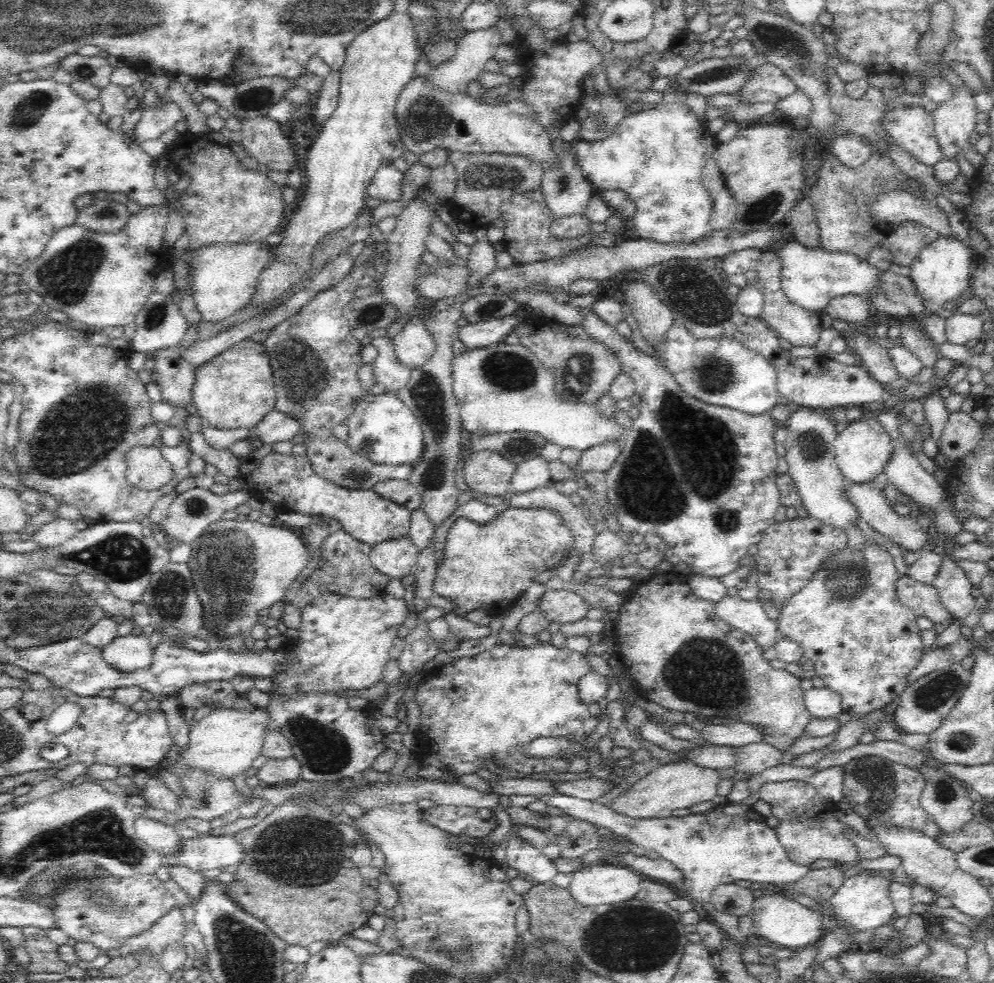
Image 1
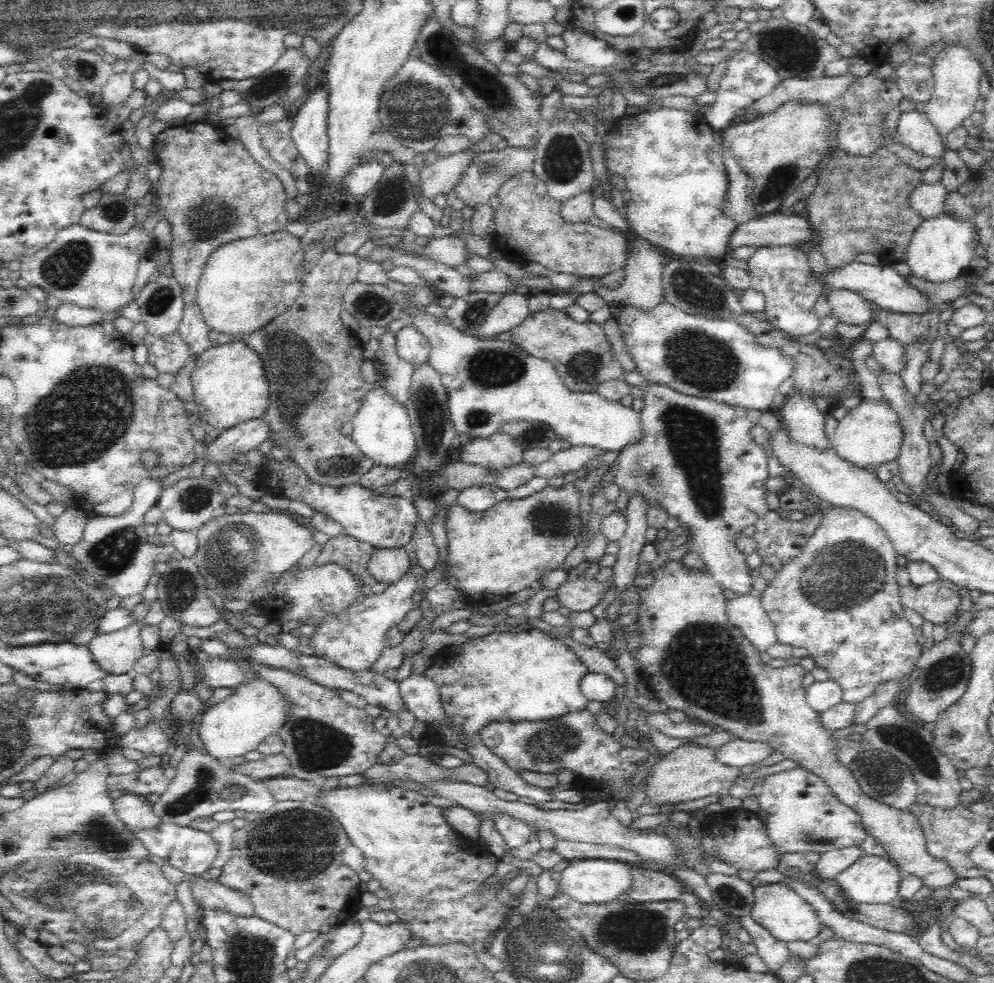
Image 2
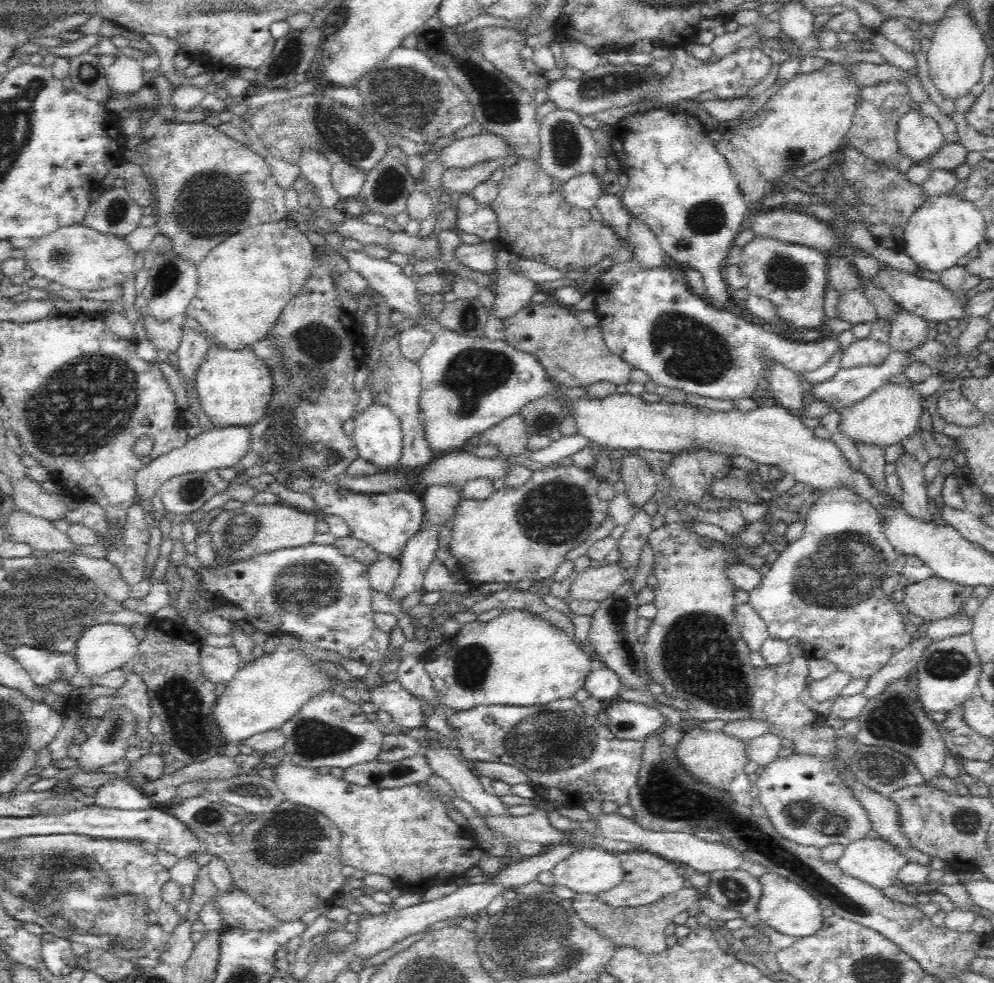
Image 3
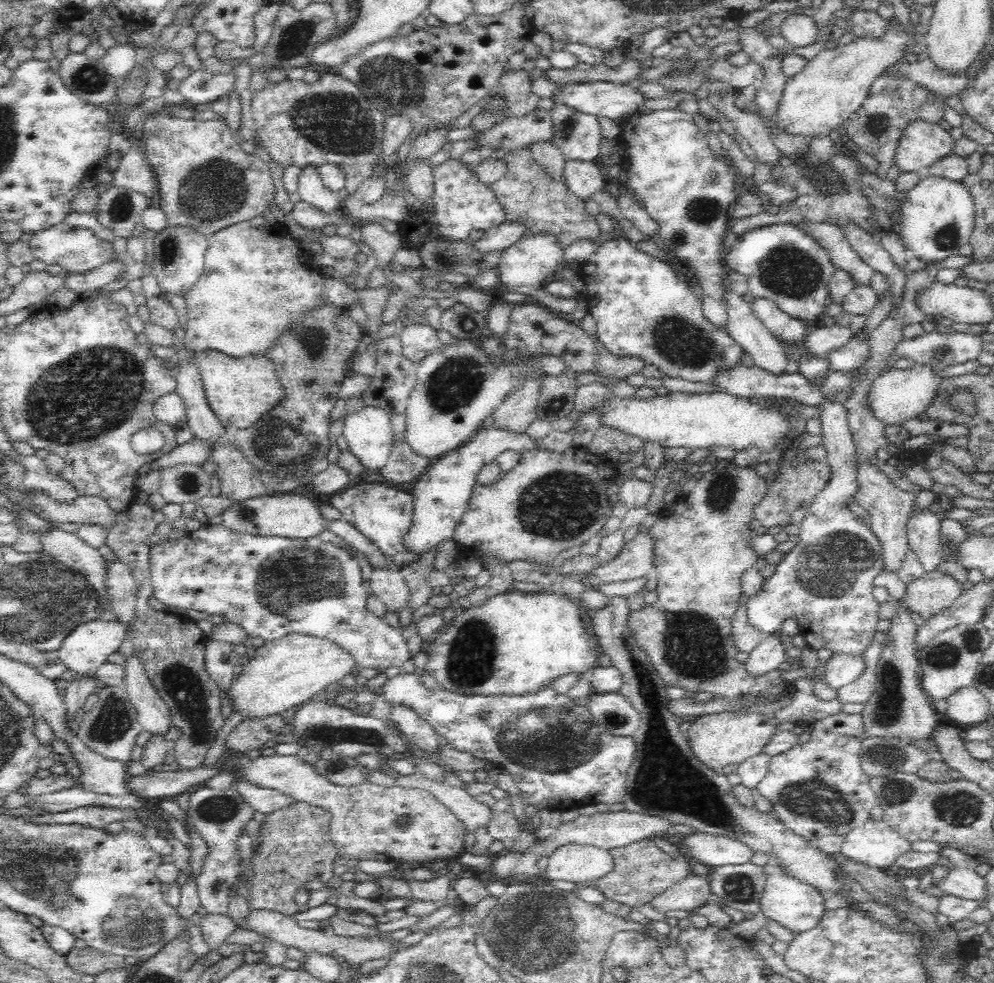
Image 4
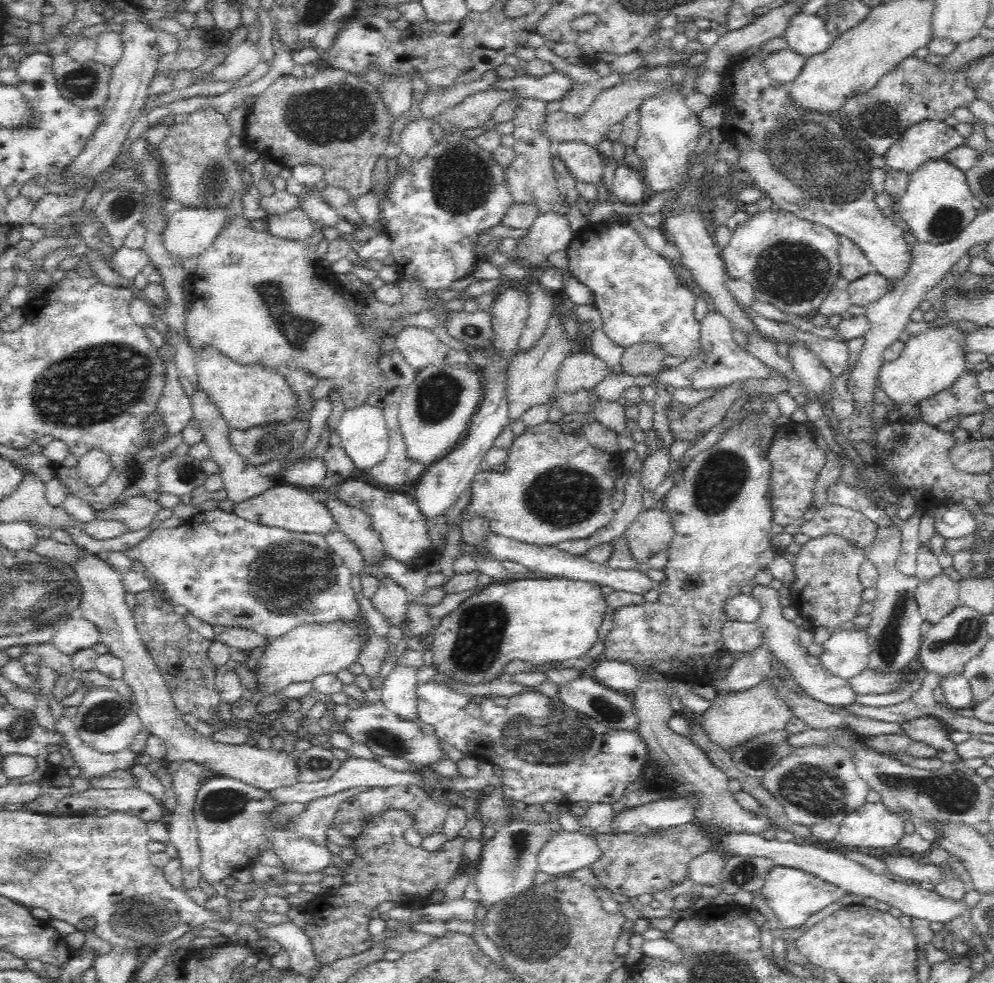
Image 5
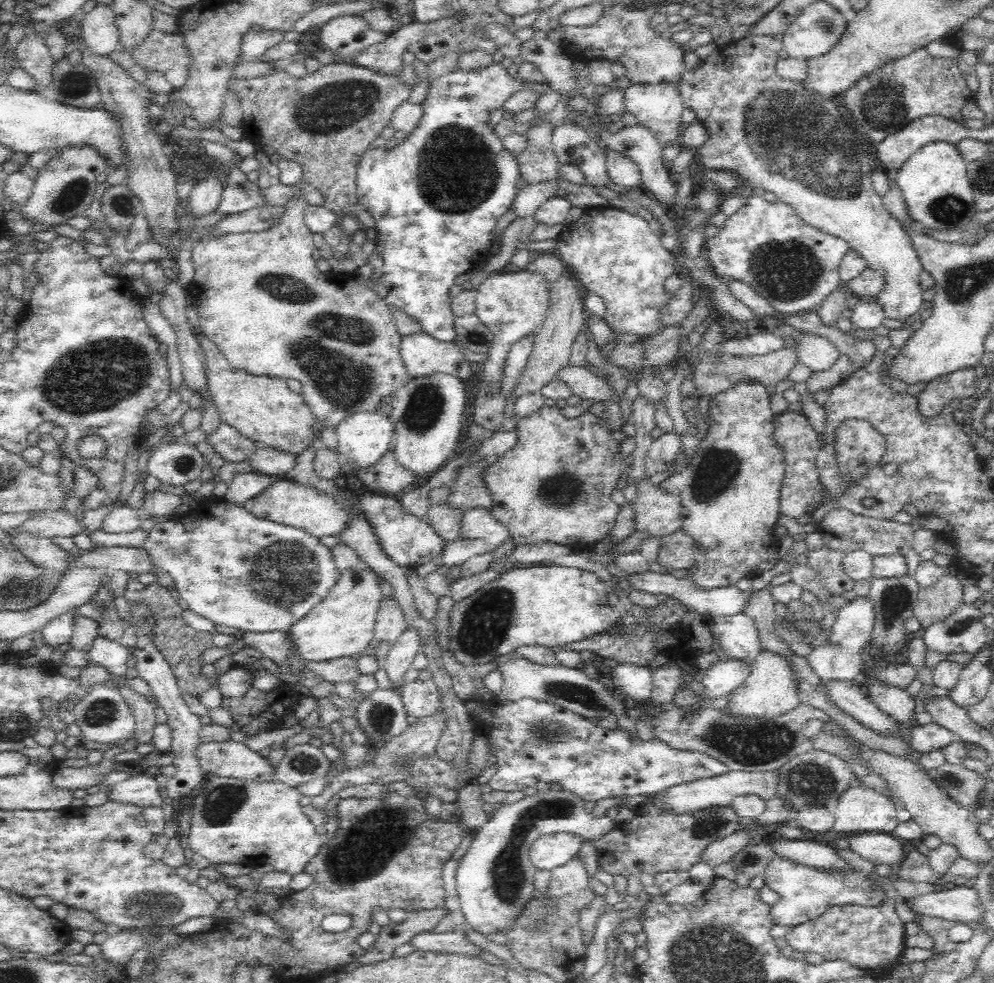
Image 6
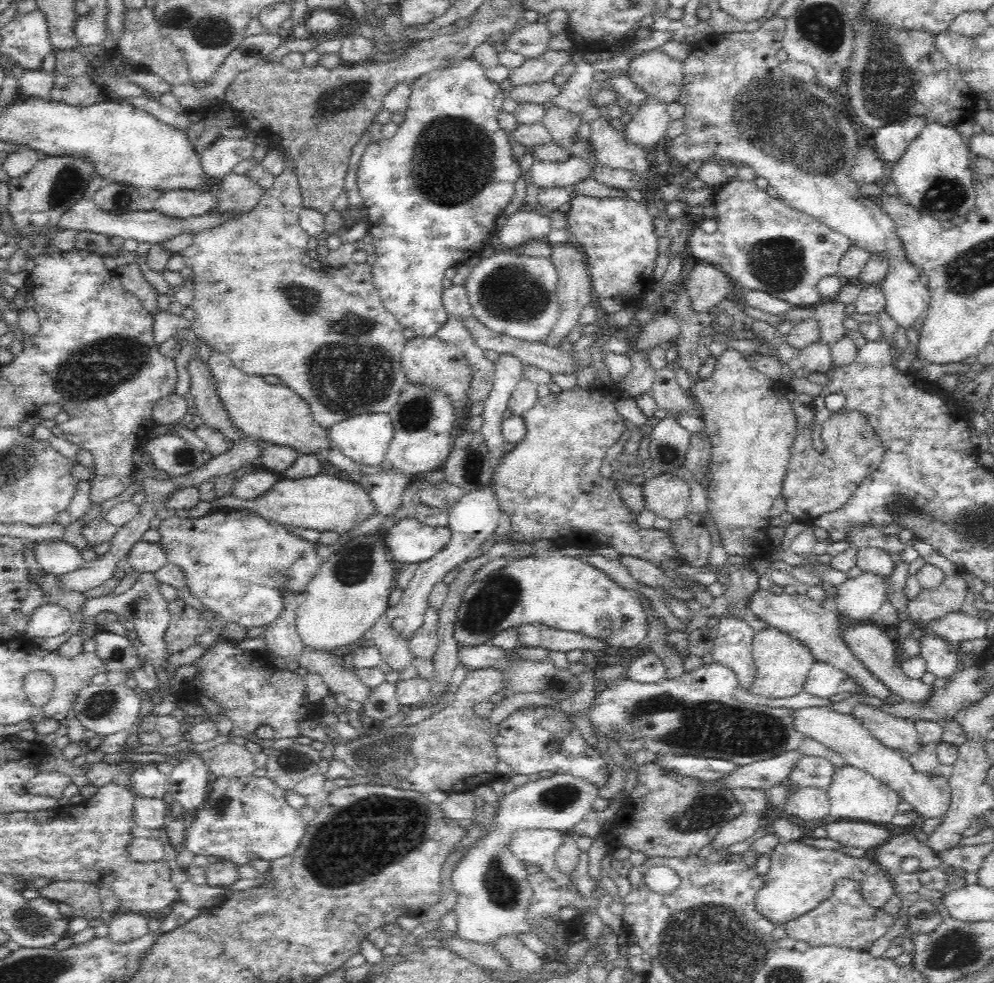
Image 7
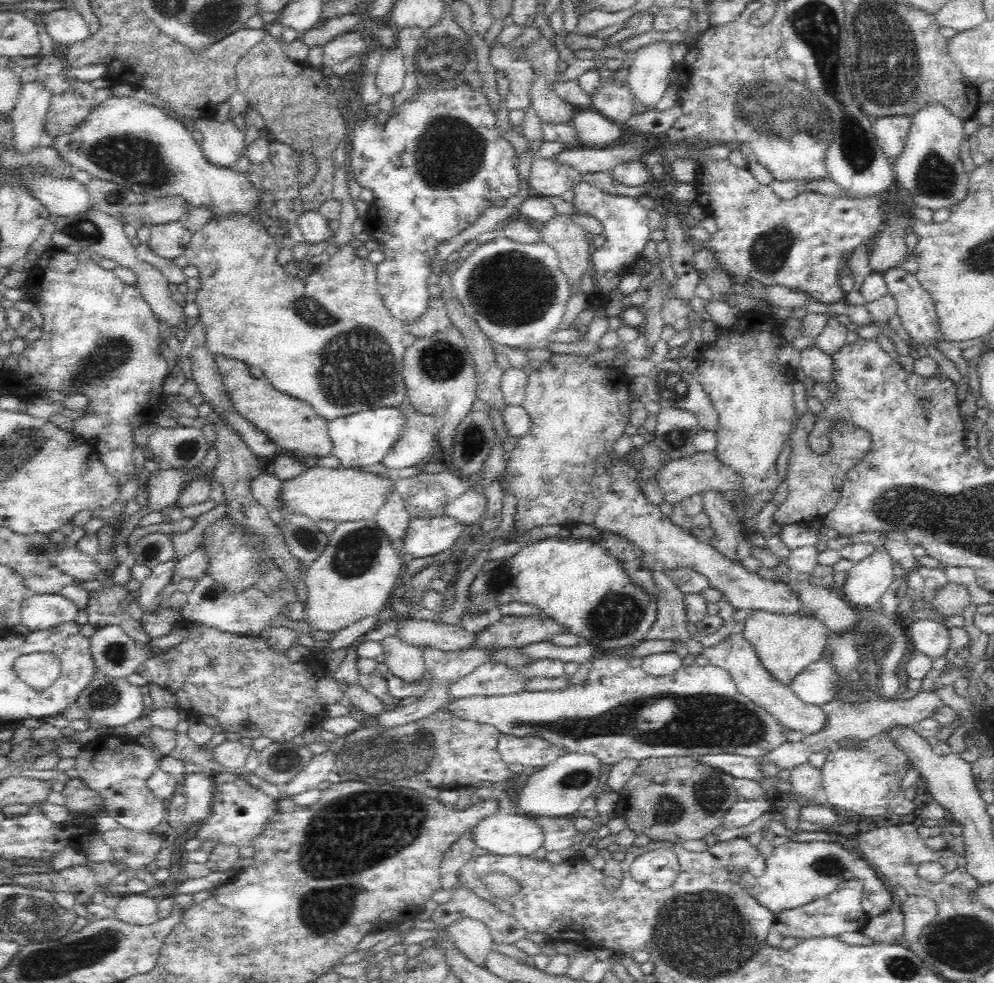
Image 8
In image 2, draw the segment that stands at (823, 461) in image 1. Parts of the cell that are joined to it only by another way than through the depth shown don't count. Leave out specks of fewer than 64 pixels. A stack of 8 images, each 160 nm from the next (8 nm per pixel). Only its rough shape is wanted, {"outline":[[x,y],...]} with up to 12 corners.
{"outline":[[802,392],[787,396],[780,422],[802,443],[824,448],[825,418]]}

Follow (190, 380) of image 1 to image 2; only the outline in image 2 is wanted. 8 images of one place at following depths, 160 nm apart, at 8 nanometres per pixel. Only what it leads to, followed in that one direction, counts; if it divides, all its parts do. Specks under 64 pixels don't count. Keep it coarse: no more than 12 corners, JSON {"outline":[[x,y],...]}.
{"outline":[[177,331],[147,334],[147,362],[161,376],[175,376],[189,357]]}

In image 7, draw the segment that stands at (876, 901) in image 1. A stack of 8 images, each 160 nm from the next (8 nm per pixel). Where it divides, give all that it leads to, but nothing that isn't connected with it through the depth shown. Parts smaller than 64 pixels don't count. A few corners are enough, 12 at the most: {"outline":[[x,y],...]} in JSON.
{"outline":[[834,768],[830,820],[890,824],[901,802],[888,784]]}

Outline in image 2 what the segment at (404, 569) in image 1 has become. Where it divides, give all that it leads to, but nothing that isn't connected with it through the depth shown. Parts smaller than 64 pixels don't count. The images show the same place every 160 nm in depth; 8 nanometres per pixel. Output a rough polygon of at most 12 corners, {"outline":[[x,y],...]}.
{"outline":[[375,549],[368,574],[396,582],[410,566],[402,549]]}

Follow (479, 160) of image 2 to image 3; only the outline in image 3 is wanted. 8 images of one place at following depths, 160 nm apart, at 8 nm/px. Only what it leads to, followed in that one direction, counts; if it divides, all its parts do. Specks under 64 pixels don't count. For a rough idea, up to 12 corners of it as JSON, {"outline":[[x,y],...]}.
{"outline":[[505,158],[464,168],[445,168],[442,184],[457,193],[473,192]]}

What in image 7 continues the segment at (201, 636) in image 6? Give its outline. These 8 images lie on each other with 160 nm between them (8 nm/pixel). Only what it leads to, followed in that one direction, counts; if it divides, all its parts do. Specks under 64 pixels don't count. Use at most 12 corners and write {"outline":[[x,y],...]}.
{"outline":[[182,598],[168,604],[169,654],[196,644],[207,624]]}

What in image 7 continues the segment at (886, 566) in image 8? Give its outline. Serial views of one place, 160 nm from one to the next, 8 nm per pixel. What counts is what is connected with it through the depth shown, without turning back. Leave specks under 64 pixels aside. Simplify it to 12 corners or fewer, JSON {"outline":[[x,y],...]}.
{"outline":[[863,571],[834,593],[838,614],[871,621],[888,601],[889,577]]}

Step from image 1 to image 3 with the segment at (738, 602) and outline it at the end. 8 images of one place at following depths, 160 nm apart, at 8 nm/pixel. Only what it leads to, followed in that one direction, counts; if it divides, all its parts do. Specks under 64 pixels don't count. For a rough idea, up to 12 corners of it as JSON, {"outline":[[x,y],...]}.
{"outline":[[749,602],[737,603],[735,623],[751,652],[769,639]]}

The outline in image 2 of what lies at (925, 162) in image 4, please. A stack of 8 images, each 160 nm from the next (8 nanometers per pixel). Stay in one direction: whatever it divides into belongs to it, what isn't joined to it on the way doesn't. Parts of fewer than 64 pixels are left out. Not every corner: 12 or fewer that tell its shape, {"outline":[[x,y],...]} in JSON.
{"outline":[[903,112],[894,139],[922,156],[947,151],[925,112]]}

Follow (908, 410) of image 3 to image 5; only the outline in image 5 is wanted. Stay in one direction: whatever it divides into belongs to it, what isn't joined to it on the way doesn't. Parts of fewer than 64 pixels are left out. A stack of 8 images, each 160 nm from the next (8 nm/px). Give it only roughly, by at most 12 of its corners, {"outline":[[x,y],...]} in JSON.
{"outline":[[952,320],[910,338],[877,384],[898,407],[951,386],[969,368]]}

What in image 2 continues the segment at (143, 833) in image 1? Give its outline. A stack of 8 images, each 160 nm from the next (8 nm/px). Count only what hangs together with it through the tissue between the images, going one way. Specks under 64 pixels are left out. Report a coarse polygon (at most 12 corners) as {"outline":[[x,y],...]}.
{"outline":[[122,793],[112,809],[124,826],[146,830],[160,824],[140,795]]}

